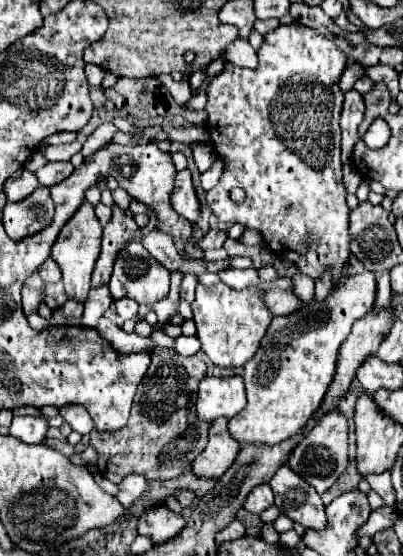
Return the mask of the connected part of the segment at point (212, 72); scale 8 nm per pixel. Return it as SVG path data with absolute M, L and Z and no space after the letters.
M223 55L219 56L213 62L211 62L211 64L209 65L207 69L205 80L200 86L199 91L206 90L210 80L221 72L225 63L226 63L226 59Z

